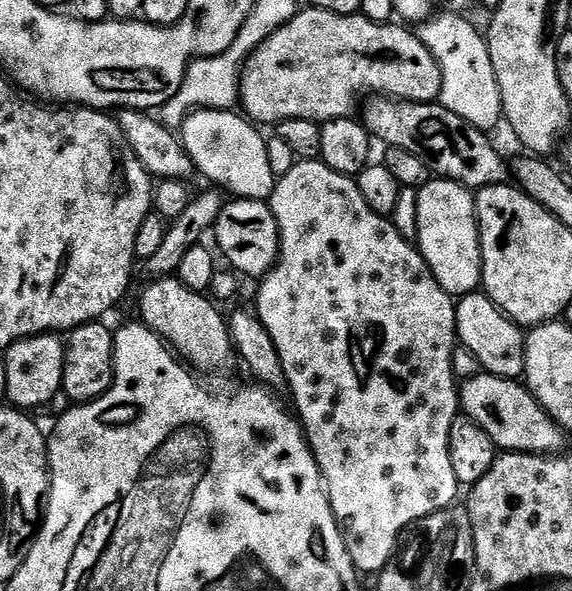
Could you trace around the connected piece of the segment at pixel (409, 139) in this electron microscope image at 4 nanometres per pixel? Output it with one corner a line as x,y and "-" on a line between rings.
383,95
369,101
372,102
364,109
362,124
377,142
385,141
385,146
418,155
429,174
437,178
458,181
463,186
468,181
480,181
480,169
476,169
476,157
472,157
472,137
482,136
485,130
476,129
439,103
397,101

